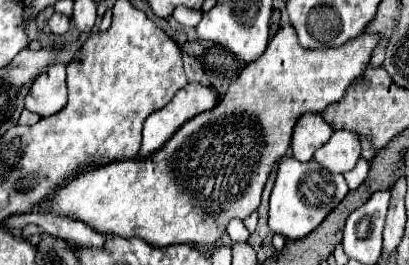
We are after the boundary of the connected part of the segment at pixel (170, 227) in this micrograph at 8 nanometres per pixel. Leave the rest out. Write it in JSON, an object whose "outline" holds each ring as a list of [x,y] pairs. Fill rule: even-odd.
{"outline":[[[285,26],[269,42],[265,54],[259,60],[251,62],[241,72],[241,76],[231,82],[227,94],[219,100],[219,104],[213,110],[201,112],[187,120],[165,142],[163,148],[147,158],[117,160],[113,164],[85,170],[83,174],[75,176],[65,188],[57,190],[53,196],[37,204],[35,210],[53,216],[75,218],[103,236],[115,234],[121,238],[141,238],[155,248],[167,248],[171,244],[217,244],[233,218],[245,220],[251,212],[259,208],[263,186],[271,174],[273,164],[287,154],[297,120],[309,112],[323,112],[329,104],[341,100],[347,88],[369,68],[369,60],[379,40],[381,36],[377,34],[359,34],[339,48],[307,50],[301,48],[295,30],[291,26]],[[217,122],[219,126],[223,126],[223,136],[221,132],[195,136],[199,134],[199,130]]]}

